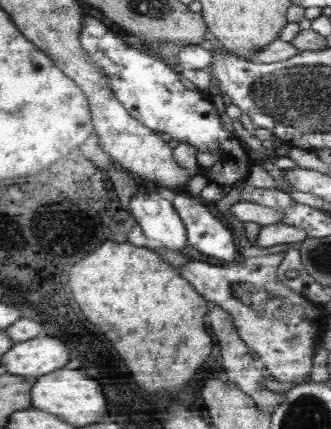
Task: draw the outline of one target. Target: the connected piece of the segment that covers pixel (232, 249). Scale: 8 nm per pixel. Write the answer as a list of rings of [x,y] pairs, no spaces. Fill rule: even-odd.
[[[172,191],[169,198],[186,228],[188,244],[228,265],[239,260],[238,245],[231,229],[224,226],[206,205],[193,198],[188,191]]]

